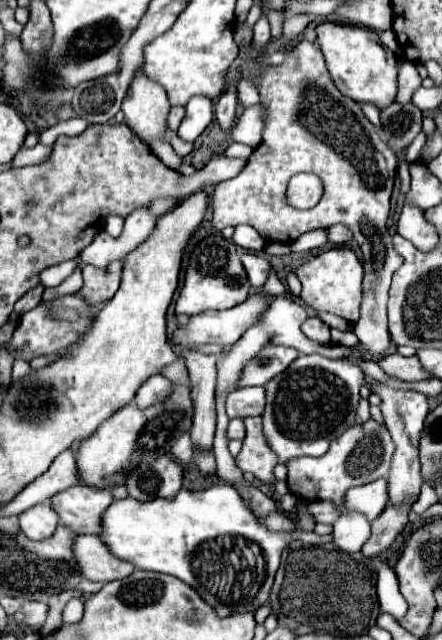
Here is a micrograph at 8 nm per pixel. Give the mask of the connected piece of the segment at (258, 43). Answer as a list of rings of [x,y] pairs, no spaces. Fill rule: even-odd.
[[[262,16],[262,18],[254,24],[254,38],[252,38],[254,50],[262,52],[262,48],[268,44],[268,40],[270,40],[270,26],[268,26],[266,16]]]

